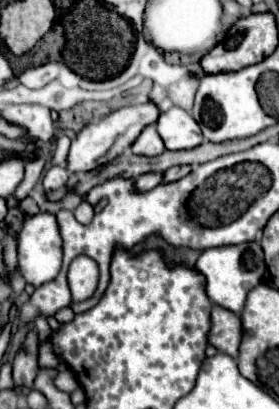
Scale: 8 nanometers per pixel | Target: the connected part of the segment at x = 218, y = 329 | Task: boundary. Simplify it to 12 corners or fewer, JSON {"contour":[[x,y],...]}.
{"contour":[[221,306],[211,310],[209,344],[237,358],[241,320]]}

